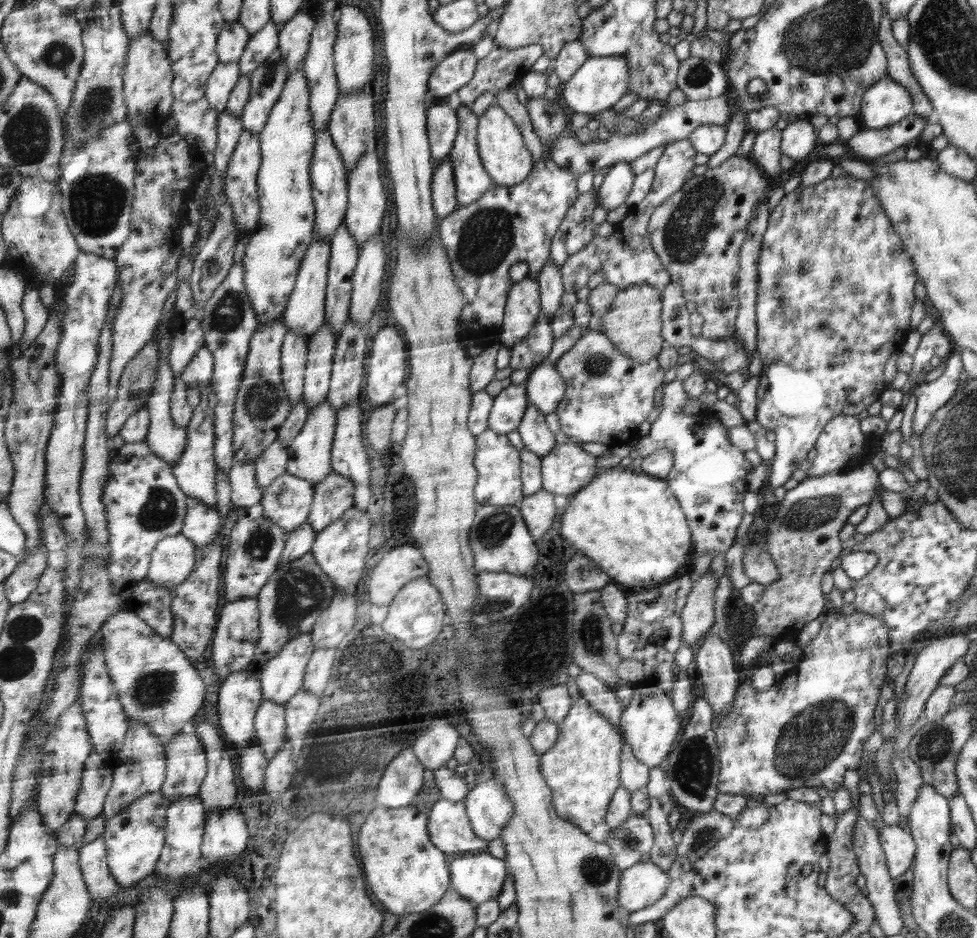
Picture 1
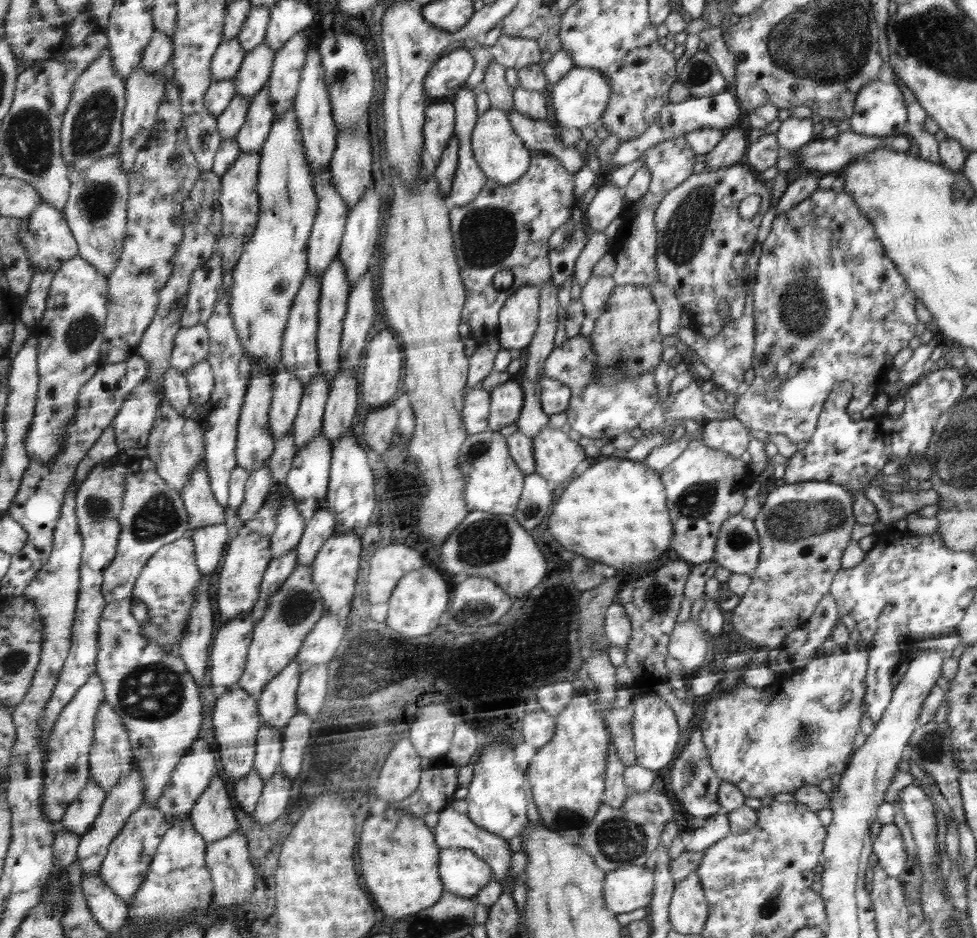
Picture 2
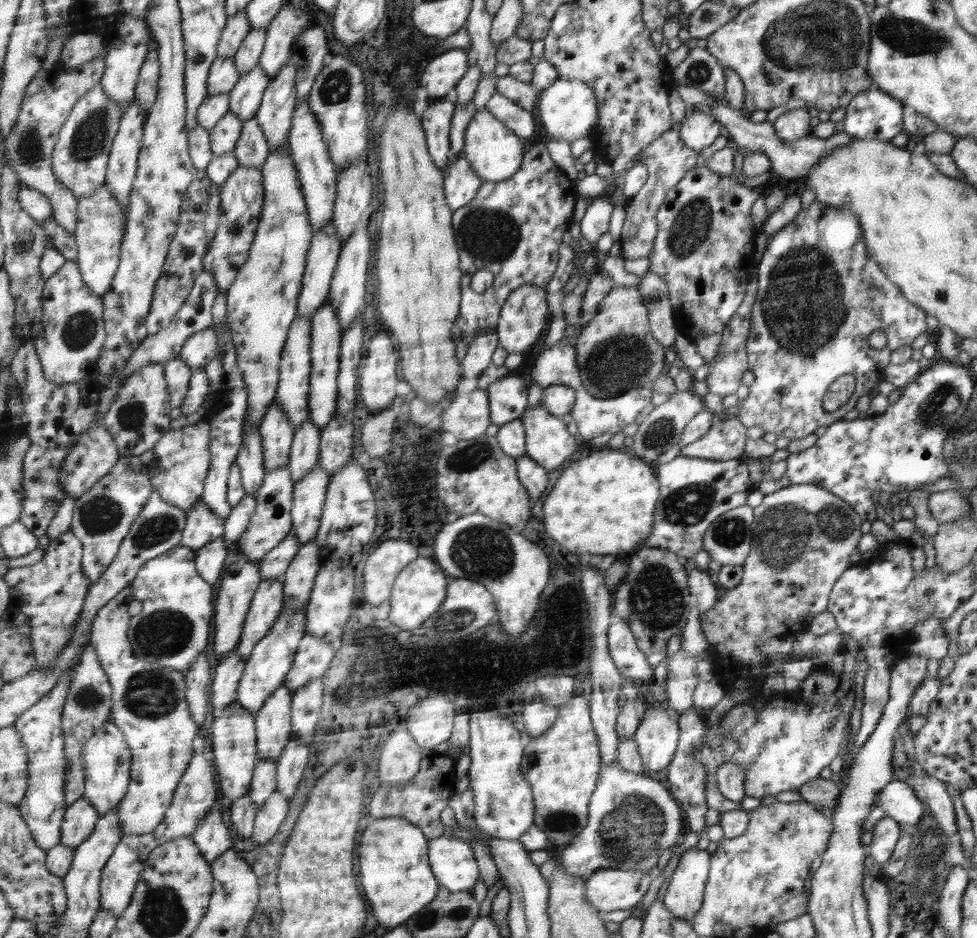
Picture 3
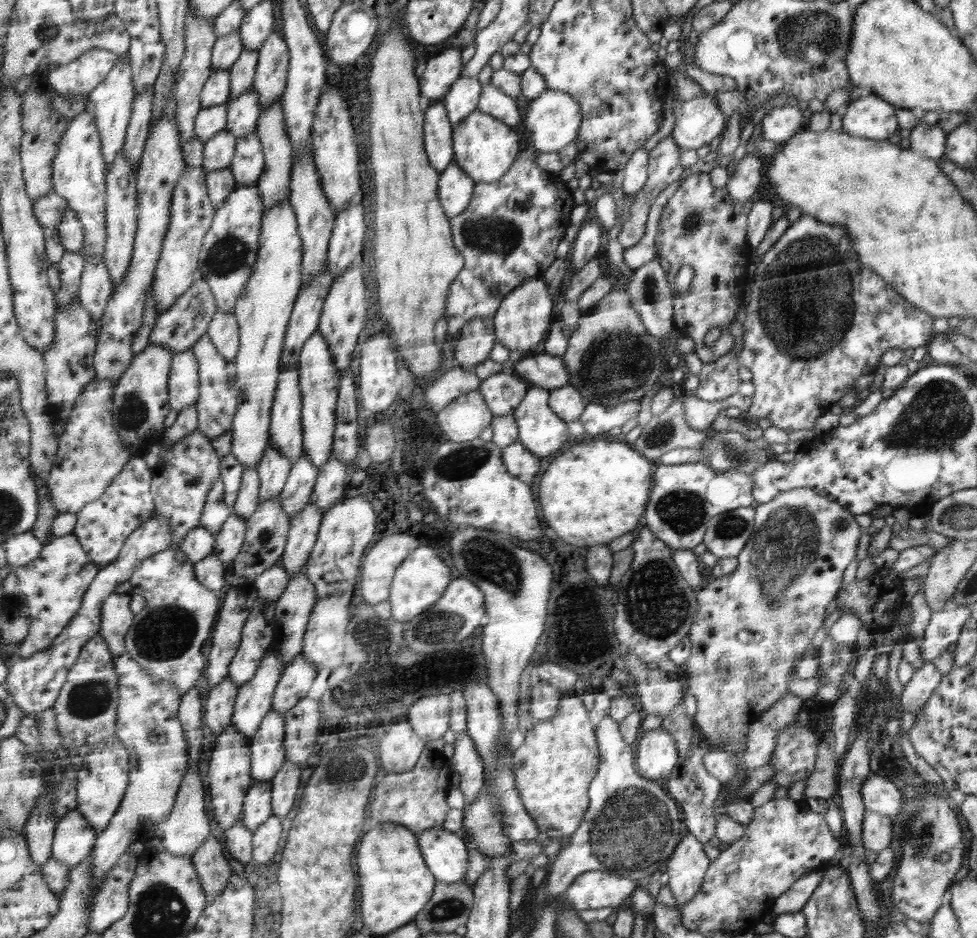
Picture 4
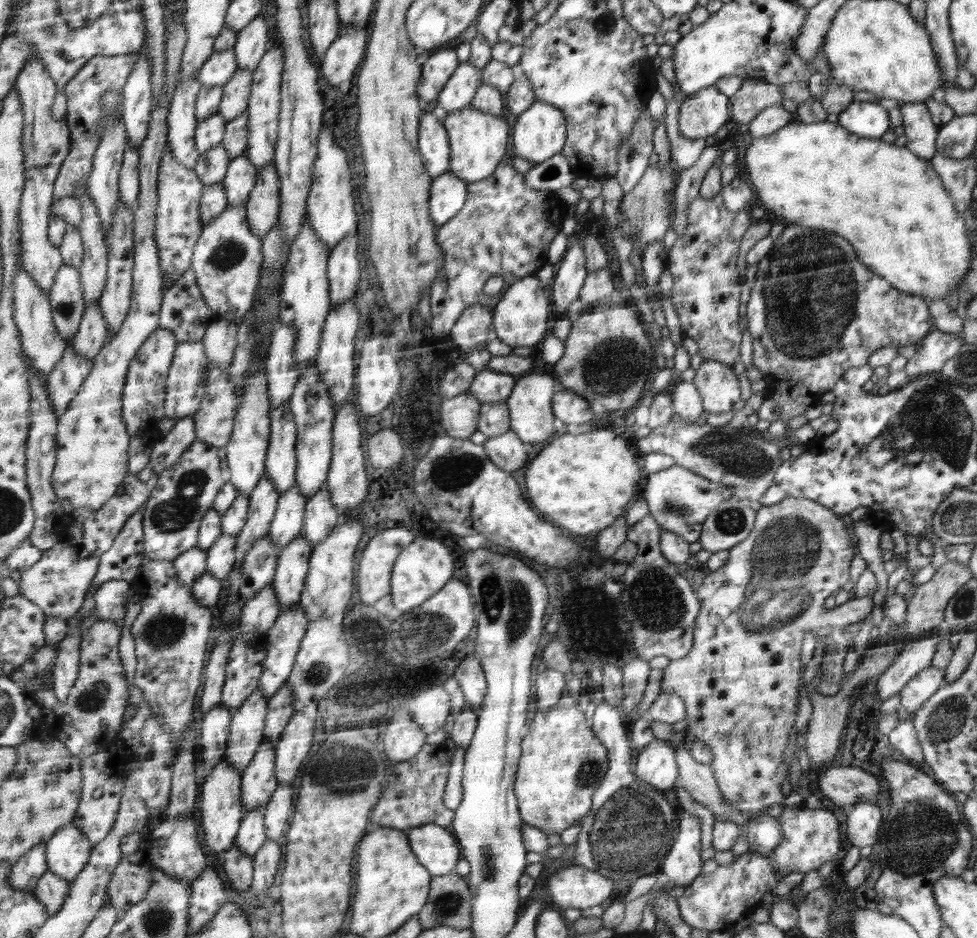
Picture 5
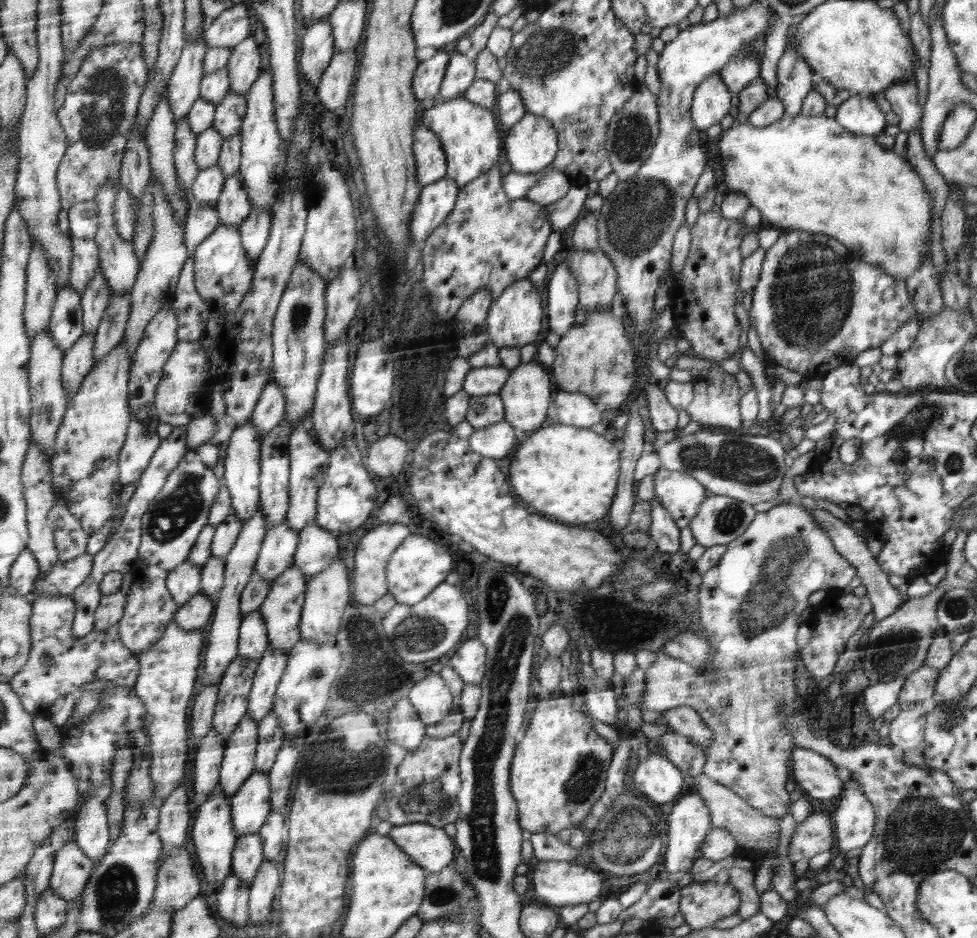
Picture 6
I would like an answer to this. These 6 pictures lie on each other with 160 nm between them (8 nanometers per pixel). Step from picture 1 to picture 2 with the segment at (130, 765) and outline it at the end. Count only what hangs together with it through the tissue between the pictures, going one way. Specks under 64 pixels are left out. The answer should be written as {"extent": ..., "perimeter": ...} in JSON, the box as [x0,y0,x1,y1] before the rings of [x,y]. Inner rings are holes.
{"extent":[78,764,144,875],"perimeter":[[[133,764],[128,777],[120,779],[120,784],[116,785],[107,794],[102,810],[93,823],[91,830],[82,835],[82,840],[79,842],[78,848],[78,861],[83,875],[99,874],[111,840],[122,831],[122,827],[124,827],[124,823],[126,823],[128,817],[144,804],[143,798],[144,785],[142,785],[142,773],[140,773],[140,769],[136,767],[136,764]]]}

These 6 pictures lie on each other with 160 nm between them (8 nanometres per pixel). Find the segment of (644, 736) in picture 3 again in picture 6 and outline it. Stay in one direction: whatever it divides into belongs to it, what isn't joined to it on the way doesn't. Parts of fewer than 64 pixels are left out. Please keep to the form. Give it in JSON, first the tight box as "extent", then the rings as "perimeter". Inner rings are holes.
{"extent":[634,753,682,807],"perimeter":[[[650,753],[645,762],[638,764],[634,772],[636,791],[654,804],[669,807],[682,790],[682,774],[674,762],[662,754]]]}

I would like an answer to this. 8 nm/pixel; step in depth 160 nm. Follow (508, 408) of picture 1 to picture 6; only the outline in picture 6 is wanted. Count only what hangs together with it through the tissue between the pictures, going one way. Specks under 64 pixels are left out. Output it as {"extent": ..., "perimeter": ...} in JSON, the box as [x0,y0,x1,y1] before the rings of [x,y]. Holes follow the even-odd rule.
{"extent":[462,366,510,396],"perimeter":[[[503,366],[471,368],[465,376],[462,391],[472,396],[497,394],[508,378],[510,370]]]}

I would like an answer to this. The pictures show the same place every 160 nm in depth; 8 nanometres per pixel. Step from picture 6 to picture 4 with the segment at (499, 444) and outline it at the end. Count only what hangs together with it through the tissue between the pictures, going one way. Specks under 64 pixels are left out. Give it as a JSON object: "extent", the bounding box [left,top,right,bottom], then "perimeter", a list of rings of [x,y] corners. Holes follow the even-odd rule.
{"extent":[502,441,542,485],"perimeter":[[[520,441],[505,446],[502,457],[507,470],[529,485],[542,472],[540,468],[542,458],[530,452]]]}

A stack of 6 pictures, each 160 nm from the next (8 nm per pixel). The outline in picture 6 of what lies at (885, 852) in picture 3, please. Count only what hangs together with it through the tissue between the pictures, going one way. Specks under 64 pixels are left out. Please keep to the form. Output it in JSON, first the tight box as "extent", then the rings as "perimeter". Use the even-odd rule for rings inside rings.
{"extent":[833,790,876,853],"perimeter":[[[845,790],[833,803],[838,853],[863,848],[871,840],[876,811],[862,791]]]}

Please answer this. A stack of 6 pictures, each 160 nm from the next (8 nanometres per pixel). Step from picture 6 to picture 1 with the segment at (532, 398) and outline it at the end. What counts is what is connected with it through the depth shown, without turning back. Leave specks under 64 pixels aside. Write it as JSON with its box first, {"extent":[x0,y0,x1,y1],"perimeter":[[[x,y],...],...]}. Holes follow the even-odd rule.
{"extent":[541,441,597,499],"perimeter":[[[577,441],[557,443],[541,458],[543,488],[569,499],[594,480],[597,474],[596,458],[584,452]]]}

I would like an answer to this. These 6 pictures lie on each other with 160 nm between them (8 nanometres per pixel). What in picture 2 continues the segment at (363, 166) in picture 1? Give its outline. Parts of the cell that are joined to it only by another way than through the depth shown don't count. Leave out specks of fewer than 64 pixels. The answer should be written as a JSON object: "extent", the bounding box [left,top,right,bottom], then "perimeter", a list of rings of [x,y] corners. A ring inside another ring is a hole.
{"extent":[337,187,380,289],"perimeter":[[[367,187],[352,210],[347,214],[347,221],[337,254],[340,263],[348,270],[348,283],[352,284],[352,289],[356,287],[358,279],[368,271],[372,254],[376,250],[376,242],[378,242],[378,220],[380,220],[380,198],[374,194],[374,188]]]}

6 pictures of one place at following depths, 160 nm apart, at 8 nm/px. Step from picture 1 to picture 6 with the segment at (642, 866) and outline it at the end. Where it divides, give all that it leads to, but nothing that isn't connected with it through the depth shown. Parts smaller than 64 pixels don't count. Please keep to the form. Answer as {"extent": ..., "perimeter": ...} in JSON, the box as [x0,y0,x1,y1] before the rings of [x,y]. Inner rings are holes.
{"extent":[530,858,602,907],"perimeter":[[[533,858],[530,863],[532,884],[534,884],[534,891],[537,892],[536,899],[546,902],[547,906],[563,907],[580,903],[589,904],[602,892],[602,876],[575,861],[541,861]]]}

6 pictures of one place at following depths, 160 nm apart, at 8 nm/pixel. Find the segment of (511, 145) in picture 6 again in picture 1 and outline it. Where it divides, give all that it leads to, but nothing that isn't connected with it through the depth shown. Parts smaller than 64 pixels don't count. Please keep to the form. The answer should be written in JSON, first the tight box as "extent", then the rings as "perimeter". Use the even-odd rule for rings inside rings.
{"extent":[559,54,631,114],"perimeter":[[[612,54],[611,56],[588,57],[581,68],[576,70],[573,78],[563,84],[559,90],[559,101],[580,114],[596,114],[610,109],[626,94],[626,84],[631,78],[631,68],[626,59]]]}

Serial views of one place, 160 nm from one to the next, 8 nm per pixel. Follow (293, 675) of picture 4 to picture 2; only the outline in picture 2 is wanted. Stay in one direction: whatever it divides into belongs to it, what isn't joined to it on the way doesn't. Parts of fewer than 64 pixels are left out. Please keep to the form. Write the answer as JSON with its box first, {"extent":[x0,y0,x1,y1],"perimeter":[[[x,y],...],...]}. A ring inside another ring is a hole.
{"extent":[295,614,349,672],"perimeter":[[[335,614],[320,617],[315,628],[307,634],[308,637],[303,642],[298,656],[295,657],[302,672],[306,672],[317,664],[330,662],[342,642],[348,621],[349,615],[343,621],[340,621]]]}

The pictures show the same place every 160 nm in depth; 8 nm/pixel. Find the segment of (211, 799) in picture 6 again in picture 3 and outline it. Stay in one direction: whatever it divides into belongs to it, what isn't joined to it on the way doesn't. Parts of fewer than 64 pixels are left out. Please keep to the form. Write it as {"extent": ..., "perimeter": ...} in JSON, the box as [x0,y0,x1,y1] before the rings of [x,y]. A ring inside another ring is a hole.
{"extent":[208,701,259,800],"perimeter":[[[238,701],[217,711],[208,733],[213,748],[212,760],[216,763],[216,775],[220,781],[220,792],[230,800],[239,800],[250,793],[255,767],[259,762],[258,735],[255,733],[255,715],[248,712]]]}

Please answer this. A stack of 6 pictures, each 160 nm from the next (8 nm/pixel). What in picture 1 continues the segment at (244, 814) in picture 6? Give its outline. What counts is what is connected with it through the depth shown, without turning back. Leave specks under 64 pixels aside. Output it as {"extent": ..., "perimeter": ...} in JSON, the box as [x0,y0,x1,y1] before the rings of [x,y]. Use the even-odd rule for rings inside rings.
{"extent":[259,632,314,706],"perimeter":[[[311,632],[291,638],[283,650],[262,668],[259,679],[263,700],[273,700],[285,706],[303,686],[307,664],[314,650]]]}

